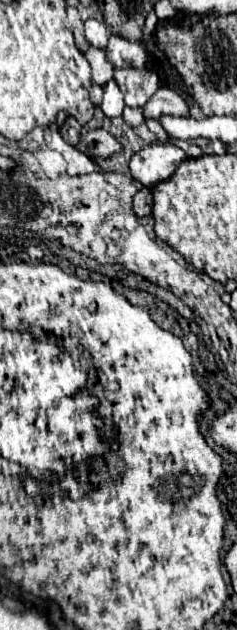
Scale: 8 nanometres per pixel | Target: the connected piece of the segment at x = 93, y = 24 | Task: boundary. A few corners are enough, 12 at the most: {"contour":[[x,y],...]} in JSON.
{"contour":[[104,21],[84,22],[86,40],[96,48],[106,48],[112,32]]}

